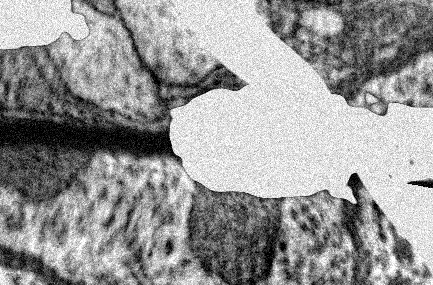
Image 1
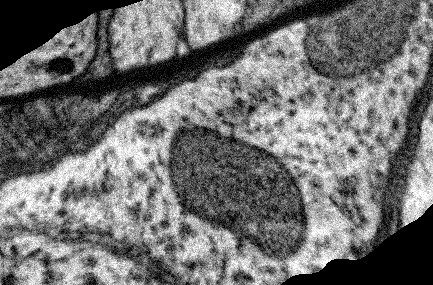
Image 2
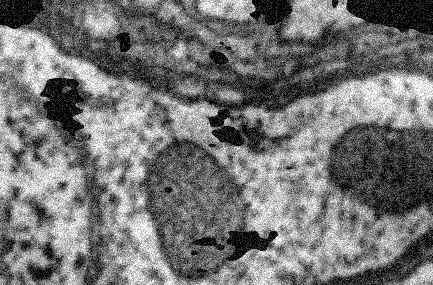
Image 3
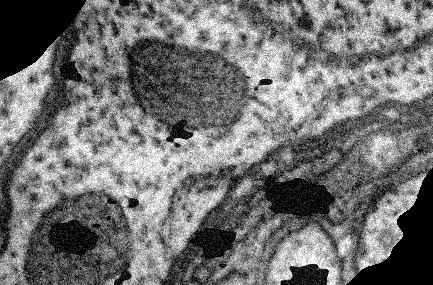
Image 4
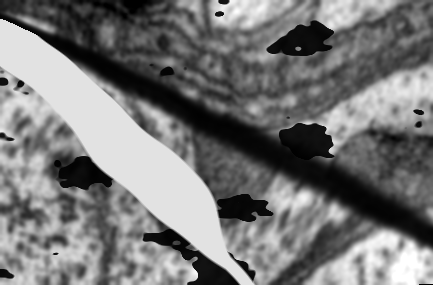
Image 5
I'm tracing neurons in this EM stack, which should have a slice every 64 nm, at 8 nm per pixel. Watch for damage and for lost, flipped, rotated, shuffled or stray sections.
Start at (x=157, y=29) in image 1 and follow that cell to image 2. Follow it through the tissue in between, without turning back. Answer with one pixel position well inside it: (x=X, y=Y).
(x=149, y=15)

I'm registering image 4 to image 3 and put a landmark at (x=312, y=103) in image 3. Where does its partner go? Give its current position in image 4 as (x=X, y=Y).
(x=171, y=245)

